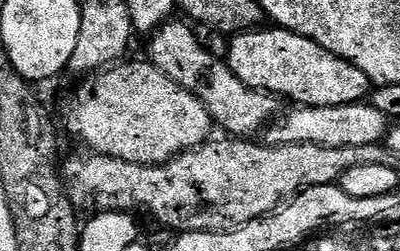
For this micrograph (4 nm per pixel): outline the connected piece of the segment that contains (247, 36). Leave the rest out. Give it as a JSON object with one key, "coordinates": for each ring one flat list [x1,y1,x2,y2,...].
{"coordinates":[[258,27,249,30,248,33,238,33,229,42,229,56,227,58,231,71,247,87,258,89,261,93,271,93,278,99,290,97,297,101,298,106,312,107,335,107,336,105,356,105,364,102,371,93,371,82,366,73,359,67,355,67,350,61,344,61,339,55,319,47,311,39,303,35,293,33,290,29,280,27]]}

